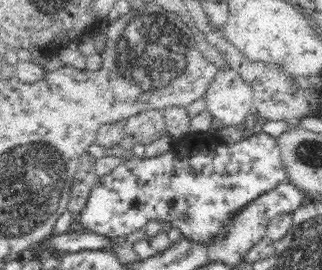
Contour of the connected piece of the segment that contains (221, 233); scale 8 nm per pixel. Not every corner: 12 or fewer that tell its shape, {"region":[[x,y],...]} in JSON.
{"region":[[258,129],[206,132],[99,177],[76,227],[119,240],[150,220],[196,245],[288,180]]}

